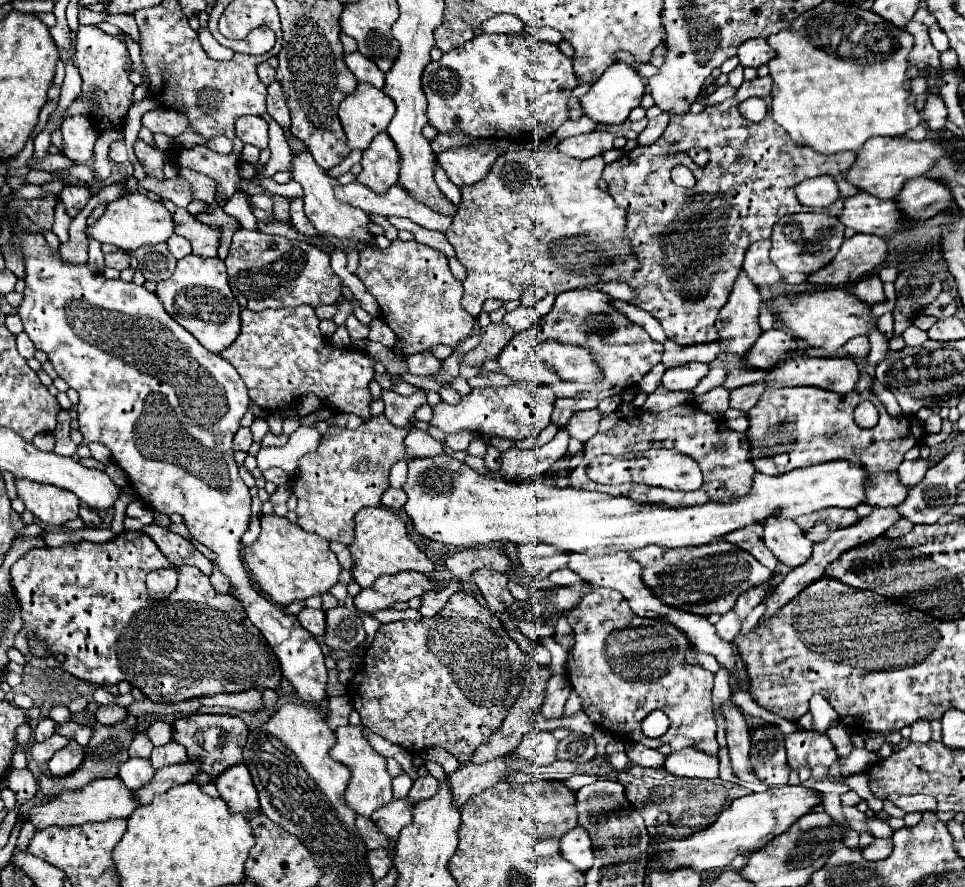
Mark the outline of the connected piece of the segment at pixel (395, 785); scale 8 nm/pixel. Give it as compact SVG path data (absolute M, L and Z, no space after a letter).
M401 774L400 776L395 777L392 780L393 798L399 799L407 796L412 785L413 780L411 780L409 776L404 776L404 774Z

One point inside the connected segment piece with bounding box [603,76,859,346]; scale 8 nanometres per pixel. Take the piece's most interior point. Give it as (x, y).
(690, 244)

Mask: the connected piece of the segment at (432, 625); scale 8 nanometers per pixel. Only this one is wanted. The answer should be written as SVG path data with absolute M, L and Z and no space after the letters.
M455 592L445 608L431 618L381 624L375 640L365 652L361 672L357 672L349 684L349 698L361 714L363 726L371 732L411 754L419 754L423 748L431 746L445 748L465 764L475 748L499 730L503 716L507 716L523 690L525 670L527 656L515 648L515 642L509 638L501 620L489 608L481 606L475 596Z

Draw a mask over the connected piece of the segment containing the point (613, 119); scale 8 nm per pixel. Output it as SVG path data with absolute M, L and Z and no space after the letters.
M615 62L613 66L609 66L605 70L605 74L591 86L591 90L579 98L583 114L589 116L595 124L603 124L603 126L615 126L615 124L623 124L629 116L629 112L633 108L637 108L641 104L641 98L645 94L645 82L641 80L641 76L625 62Z

